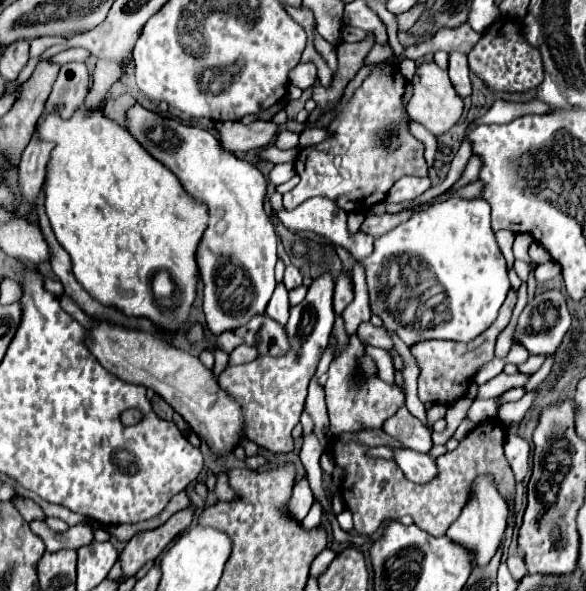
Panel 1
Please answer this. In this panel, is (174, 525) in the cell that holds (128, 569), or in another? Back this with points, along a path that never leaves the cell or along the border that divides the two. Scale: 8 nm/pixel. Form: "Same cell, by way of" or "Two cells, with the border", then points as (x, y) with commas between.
Same cell, by way of (150, 537)

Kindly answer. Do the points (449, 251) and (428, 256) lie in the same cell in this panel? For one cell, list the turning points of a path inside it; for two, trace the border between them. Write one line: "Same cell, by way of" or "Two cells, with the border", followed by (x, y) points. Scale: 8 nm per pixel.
Same cell, by way of (438, 251)

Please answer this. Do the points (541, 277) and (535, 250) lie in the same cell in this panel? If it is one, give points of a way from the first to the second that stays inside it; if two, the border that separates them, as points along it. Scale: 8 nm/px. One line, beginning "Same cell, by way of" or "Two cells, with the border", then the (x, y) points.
Two cells, with the border (534, 266), (539, 266), (553, 260)

